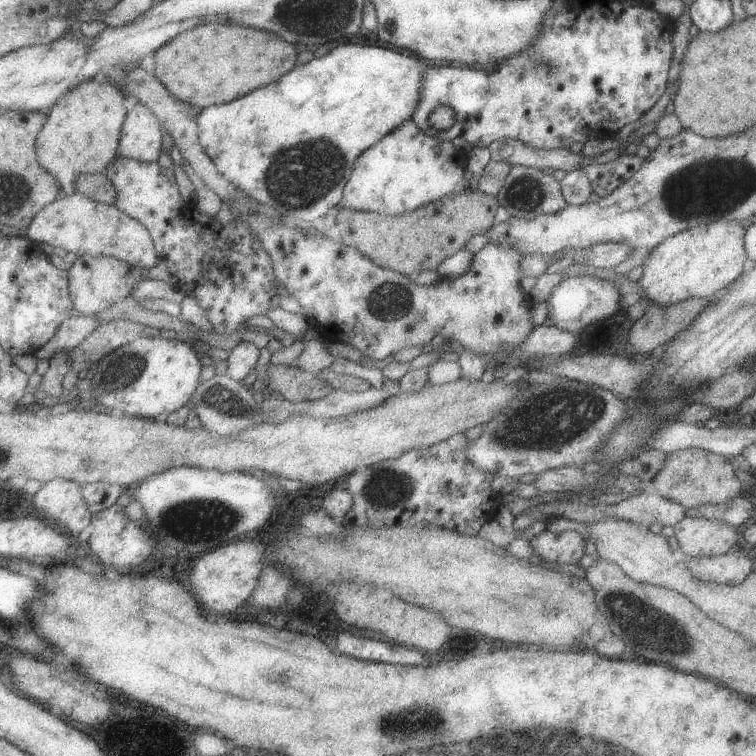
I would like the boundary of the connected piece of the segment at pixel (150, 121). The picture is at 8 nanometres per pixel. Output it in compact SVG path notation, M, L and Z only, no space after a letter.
M137 102L121 128L119 154L145 162L157 162L163 154L163 128L147 104Z

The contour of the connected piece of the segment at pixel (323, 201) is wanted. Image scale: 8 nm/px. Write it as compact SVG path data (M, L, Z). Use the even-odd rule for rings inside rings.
M340 41L332 47L329 53L317 60L311 60L305 66L297 66L293 72L289 72L289 76L283 76L277 84L269 84L257 92L251 92L249 96L245 96L241 100L235 100L235 102L229 102L223 106L213 105L202 109L196 116L201 131L201 144L205 148L205 152L208 152L209 158L217 165L219 172L229 182L237 184L237 188L247 192L253 200L269 205L281 217L286 217L294 222L310 223L335 212L339 204L343 202L345 186L347 186L356 167L356 160L360 158L361 154L372 146L376 146L379 140L384 139L389 132L392 133L395 128L399 128L405 120L411 119L411 116L415 114L417 106L421 102L421 94L424 92L424 68L420 58L401 54L397 50L389 50L383 46L356 45Z

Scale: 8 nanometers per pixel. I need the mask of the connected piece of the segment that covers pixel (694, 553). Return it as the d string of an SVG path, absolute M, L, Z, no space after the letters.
M684 517L673 526L681 557L709 557L725 554L735 547L739 529L721 520Z

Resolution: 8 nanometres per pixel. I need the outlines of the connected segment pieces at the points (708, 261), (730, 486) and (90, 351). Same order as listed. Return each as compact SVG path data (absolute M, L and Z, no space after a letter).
M719 220L687 228L665 237L649 251L637 281L639 296L661 307L671 307L688 298L707 298L742 274L745 259L744 230L739 221Z
M697 448L667 454L663 467L647 486L662 498L681 504L684 510L705 504L721 504L742 492L729 459Z
M116 320L99 325L97 330L83 341L81 348L93 362L109 356L115 349L131 344L138 337L160 336L161 332L155 327L132 320Z

